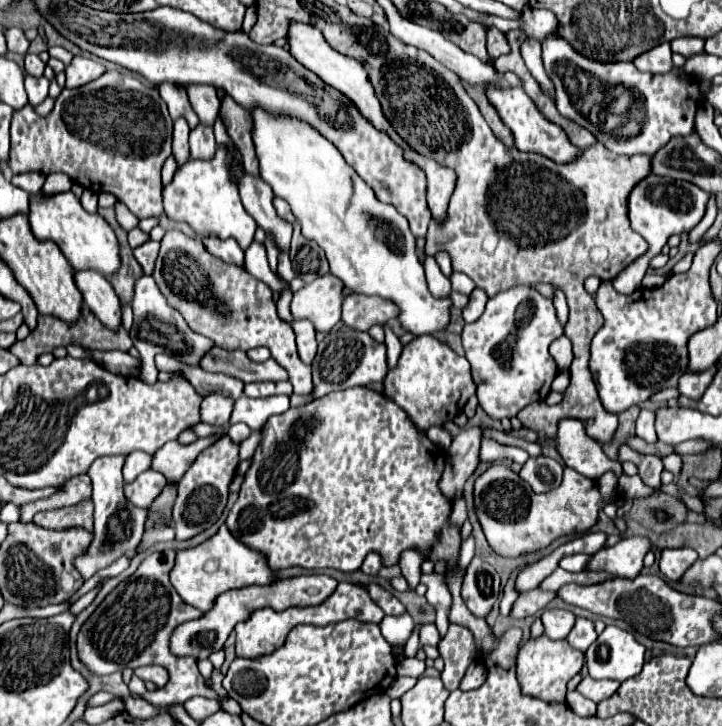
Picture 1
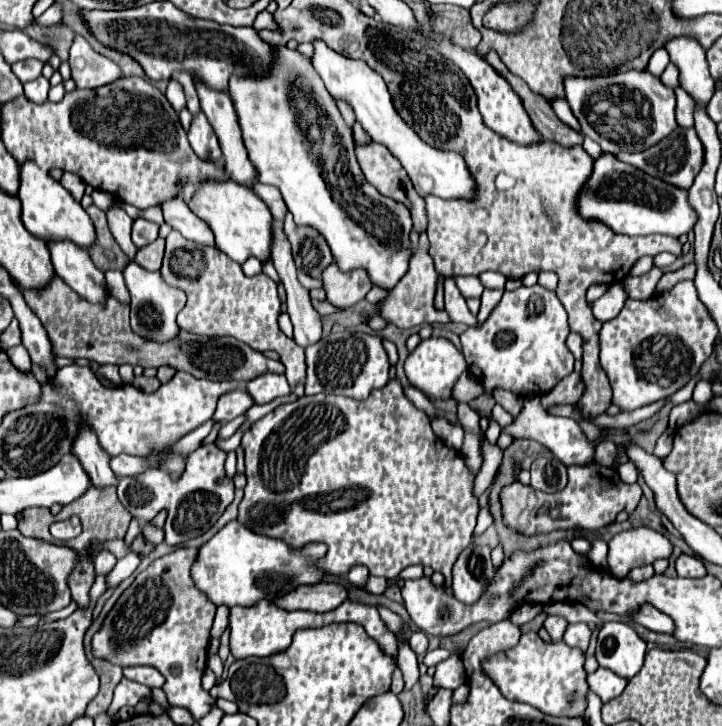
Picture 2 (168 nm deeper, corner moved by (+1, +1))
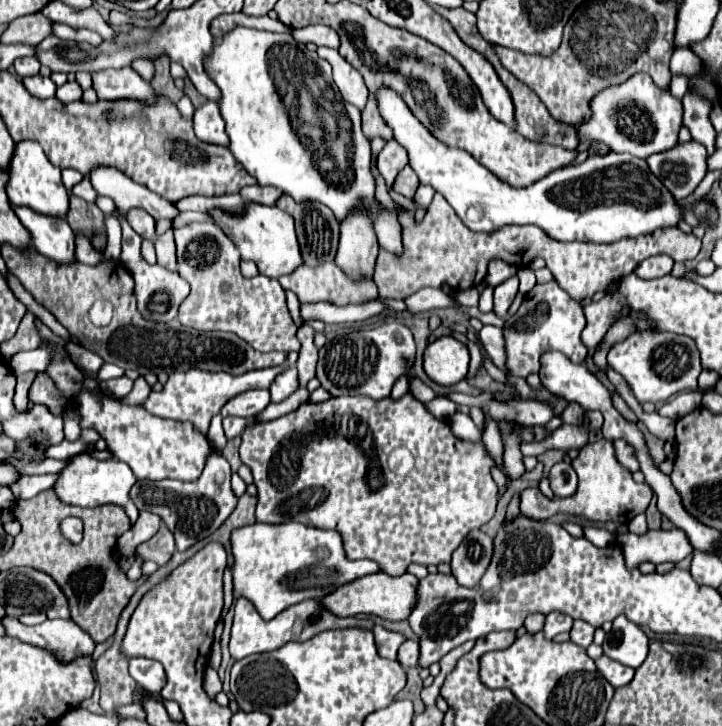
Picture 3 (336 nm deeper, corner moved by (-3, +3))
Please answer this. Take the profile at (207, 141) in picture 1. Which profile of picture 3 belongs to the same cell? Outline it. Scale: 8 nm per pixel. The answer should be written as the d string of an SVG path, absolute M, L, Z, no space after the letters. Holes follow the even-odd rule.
M206 102L194 114L194 132L202 142L228 146L228 134L224 130L224 120L220 118L218 104Z

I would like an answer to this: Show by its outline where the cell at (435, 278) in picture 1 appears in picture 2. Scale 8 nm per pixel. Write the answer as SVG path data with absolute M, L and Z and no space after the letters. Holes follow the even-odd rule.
M444 284L444 310L452 322L464 322L466 326L476 326L478 320L468 312L466 300L456 288L456 284Z

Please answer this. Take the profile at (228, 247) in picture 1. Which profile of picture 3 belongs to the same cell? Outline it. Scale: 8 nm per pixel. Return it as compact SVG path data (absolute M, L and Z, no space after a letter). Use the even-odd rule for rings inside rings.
M98 166L88 174L88 180L100 196L108 196L116 200L118 212L126 218L128 208L138 206L144 208L148 214L152 214L156 220L160 218L176 218L178 210L168 202L166 198L160 198L158 194L152 194L150 190L142 188L140 184L128 180L126 174L110 168L110 166Z

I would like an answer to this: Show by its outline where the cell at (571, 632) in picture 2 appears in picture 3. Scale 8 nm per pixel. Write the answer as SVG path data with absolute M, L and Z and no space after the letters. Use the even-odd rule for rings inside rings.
M574 620L574 626L570 630L570 640L582 648L588 648L592 644L594 638L594 626L584 622L584 620Z

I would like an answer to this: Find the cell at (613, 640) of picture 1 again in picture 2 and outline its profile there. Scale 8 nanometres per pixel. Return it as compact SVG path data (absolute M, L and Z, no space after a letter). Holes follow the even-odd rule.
M606 622L596 642L596 660L602 668L630 680L644 664L646 642L626 622Z

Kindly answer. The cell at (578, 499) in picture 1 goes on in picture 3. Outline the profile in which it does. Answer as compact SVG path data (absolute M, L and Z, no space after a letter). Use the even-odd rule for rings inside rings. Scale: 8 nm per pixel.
M608 440L586 444L574 460L574 470L578 474L578 490L572 498L548 500L538 488L528 488L520 494L520 512L534 520L548 520L558 512L568 512L586 516L592 522L626 522L626 518L632 520L632 516L646 512L652 500L650 486L634 482L632 472L616 460L614 444Z

